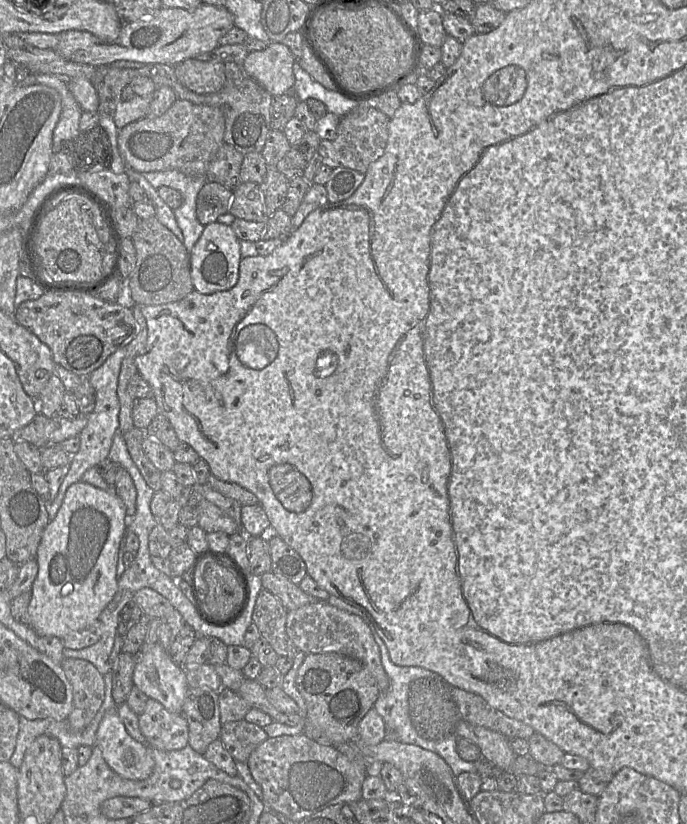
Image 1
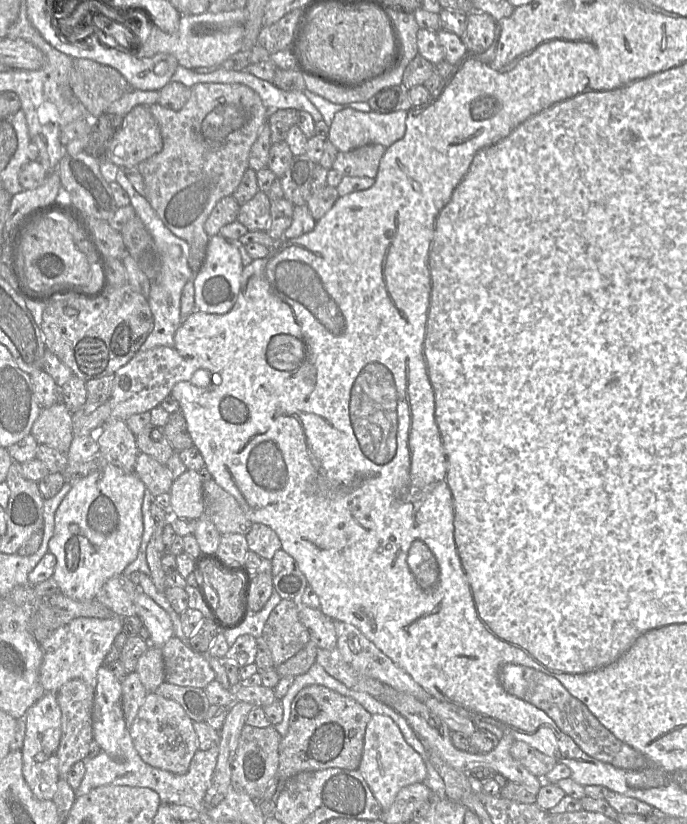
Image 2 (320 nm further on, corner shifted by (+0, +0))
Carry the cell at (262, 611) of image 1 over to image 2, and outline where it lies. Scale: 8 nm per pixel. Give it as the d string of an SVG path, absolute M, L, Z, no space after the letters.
M282 599L280 603L271 612L264 625L262 636L259 641L264 641L269 647L272 654L275 669L277 666L281 665L289 658L296 655L301 649L303 649L307 645L308 642L311 641L309 630L299 618L300 605L301 604L298 602L298 600Z

